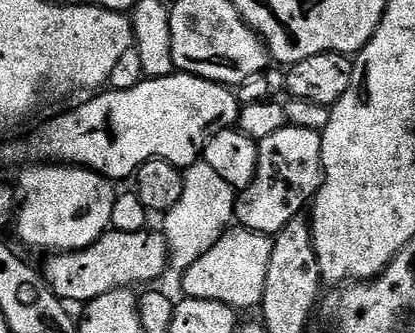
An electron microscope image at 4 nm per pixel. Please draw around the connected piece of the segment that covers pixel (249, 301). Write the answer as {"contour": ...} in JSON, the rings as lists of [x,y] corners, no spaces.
{"contour":[[[242,227],[230,228],[211,250],[182,274],[184,296],[219,301],[237,311],[260,306],[272,248],[273,239],[270,236],[256,234]]]}

